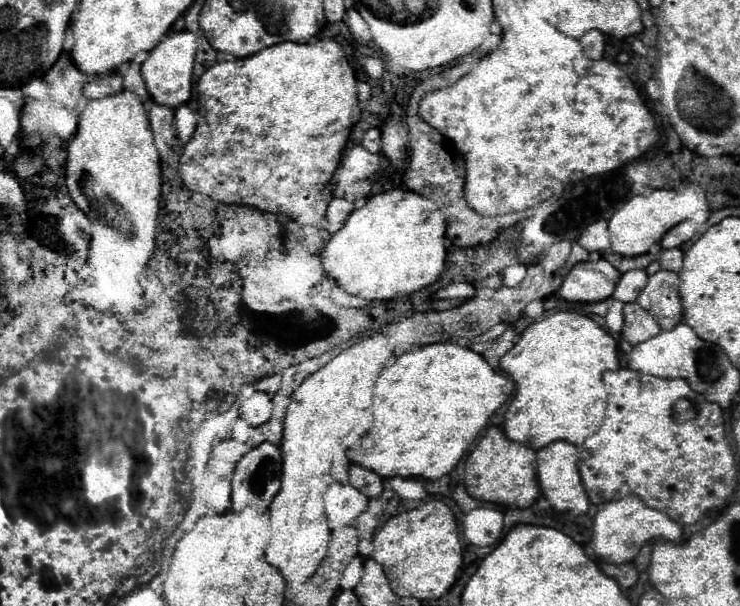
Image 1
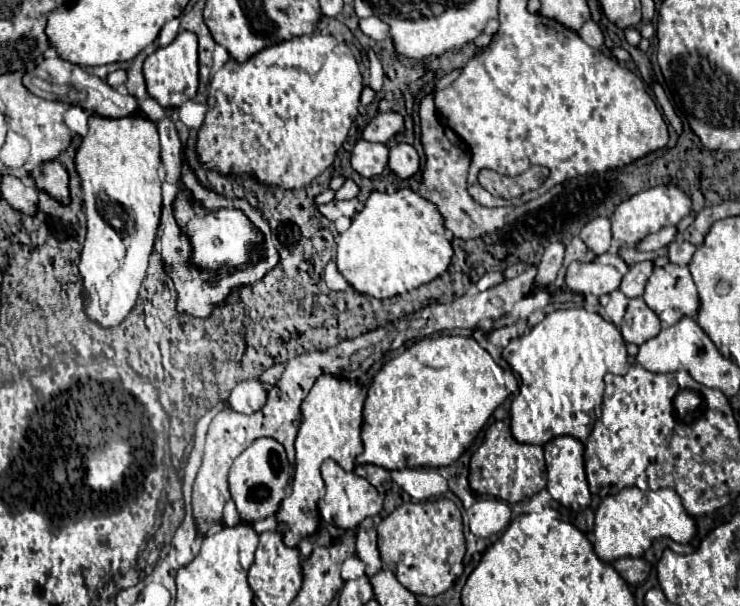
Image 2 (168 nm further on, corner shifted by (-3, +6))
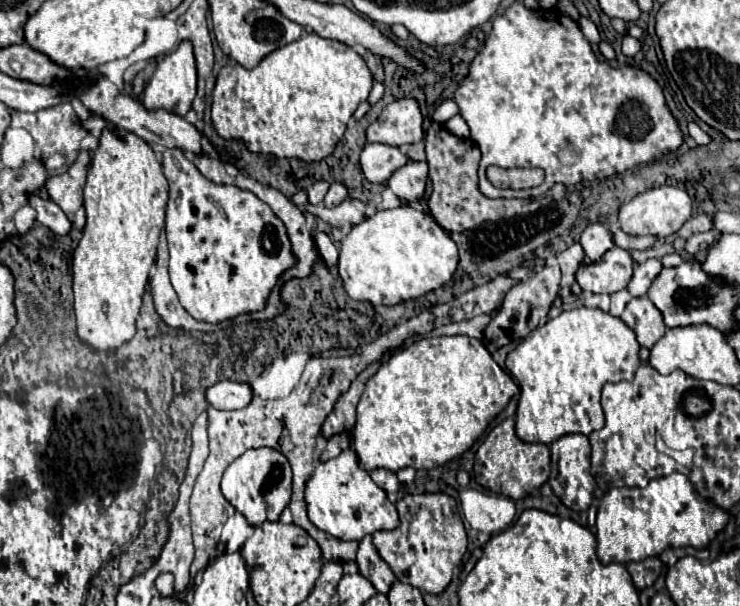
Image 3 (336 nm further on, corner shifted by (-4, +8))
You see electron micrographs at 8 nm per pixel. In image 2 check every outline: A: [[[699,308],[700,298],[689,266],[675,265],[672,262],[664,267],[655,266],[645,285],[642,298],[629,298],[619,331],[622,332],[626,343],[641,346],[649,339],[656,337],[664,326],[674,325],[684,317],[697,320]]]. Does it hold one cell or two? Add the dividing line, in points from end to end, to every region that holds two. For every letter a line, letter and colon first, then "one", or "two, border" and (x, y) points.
A: two, border (642, 297), (645, 304), (664, 325)

